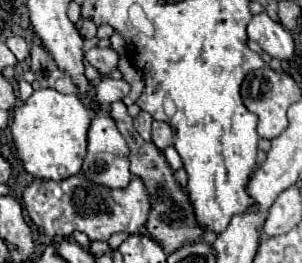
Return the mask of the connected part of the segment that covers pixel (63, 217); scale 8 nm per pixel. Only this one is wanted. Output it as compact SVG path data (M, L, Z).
M84 173L64 181L32 181L22 191L22 201L28 217L36 229L50 239L72 237L74 231L86 233L92 241L108 241L114 233L136 233L144 223L150 209L148 193L138 177L132 177L124 189L108 189L92 183Z

